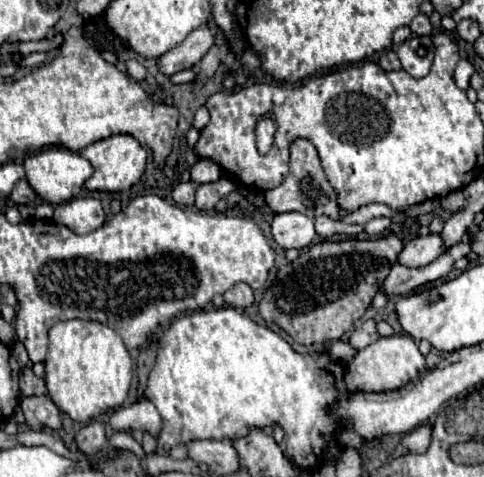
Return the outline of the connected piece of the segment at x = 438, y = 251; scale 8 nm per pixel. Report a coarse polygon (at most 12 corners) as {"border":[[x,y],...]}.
{"border":[[440,235],[412,239],[398,253],[404,267],[426,267],[444,253]]}

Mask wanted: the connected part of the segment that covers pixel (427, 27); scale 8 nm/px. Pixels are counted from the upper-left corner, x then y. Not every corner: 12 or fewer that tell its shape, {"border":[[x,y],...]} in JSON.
{"border":[[424,13],[412,19],[414,35],[430,35],[432,25]]}

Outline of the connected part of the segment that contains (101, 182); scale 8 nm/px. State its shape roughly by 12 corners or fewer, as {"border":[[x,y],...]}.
{"border":[[112,135],[82,149],[94,167],[88,191],[130,189],[144,175],[146,147]]}

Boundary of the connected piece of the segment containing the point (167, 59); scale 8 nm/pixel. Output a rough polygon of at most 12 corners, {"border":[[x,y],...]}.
{"border":[[202,25],[178,47],[156,59],[164,75],[196,65],[214,45],[212,29]]}

